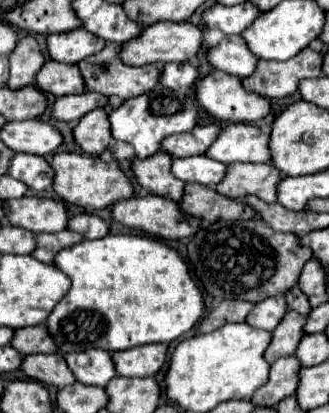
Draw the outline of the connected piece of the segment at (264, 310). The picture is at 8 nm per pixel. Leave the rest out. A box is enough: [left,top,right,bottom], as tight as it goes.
[245,295,287,331]

